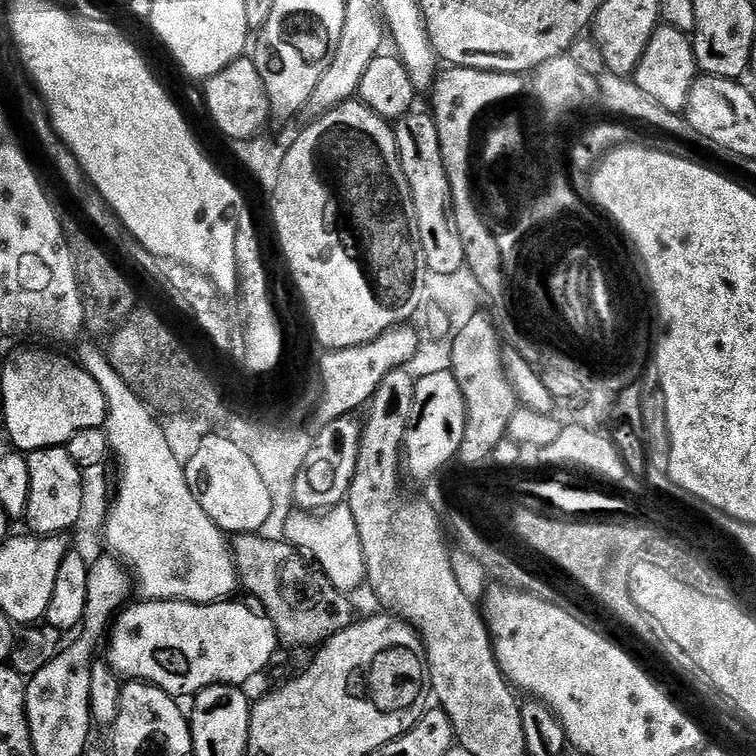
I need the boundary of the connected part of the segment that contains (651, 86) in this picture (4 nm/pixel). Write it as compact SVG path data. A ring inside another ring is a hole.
M669 22L661 23L644 52L639 53L634 81L637 87L659 100L661 106L672 112L683 113L692 94L692 84L698 75L694 40L685 29Z

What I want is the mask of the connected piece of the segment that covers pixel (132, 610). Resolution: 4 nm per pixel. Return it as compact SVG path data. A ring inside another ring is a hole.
M236 598L214 604L195 604L189 600L145 599L141 599L139 603L129 603L115 617L110 628L106 659L116 675L121 678L151 682L164 692L169 692L171 696L180 698L184 695L192 698L206 686L247 685L247 680L254 679L276 656L277 621L269 618L263 611L257 610L251 603L239 604Z

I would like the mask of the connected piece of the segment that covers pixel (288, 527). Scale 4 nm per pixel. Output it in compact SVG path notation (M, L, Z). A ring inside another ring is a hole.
M347 503L325 509L322 513L313 514L307 510L291 511L282 523L285 540L301 551L316 558L315 563L321 572L330 578L330 582L339 592L355 593L354 590L366 580L366 564L363 546L356 526L356 520Z

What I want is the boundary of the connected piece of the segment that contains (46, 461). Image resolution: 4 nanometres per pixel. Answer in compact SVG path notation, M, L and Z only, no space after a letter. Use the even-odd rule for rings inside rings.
M67 447L38 449L27 453L30 466L30 502L26 521L37 536L55 536L76 527L81 513L83 471L70 458Z

